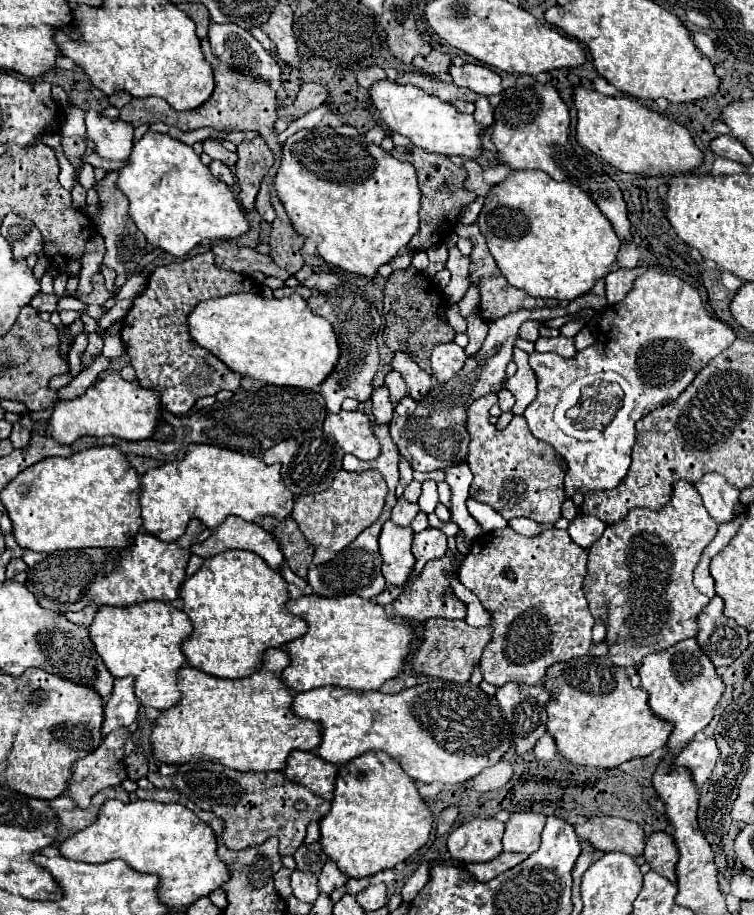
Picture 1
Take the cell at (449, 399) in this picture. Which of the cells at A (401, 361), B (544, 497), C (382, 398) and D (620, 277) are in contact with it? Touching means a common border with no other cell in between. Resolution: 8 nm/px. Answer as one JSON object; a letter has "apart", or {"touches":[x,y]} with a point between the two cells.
{"A":{"touches":[423,396]},"B":{"touches":[467,420]},"C":{"touches":[392,414]},"D":{"touches":[605,294]}}

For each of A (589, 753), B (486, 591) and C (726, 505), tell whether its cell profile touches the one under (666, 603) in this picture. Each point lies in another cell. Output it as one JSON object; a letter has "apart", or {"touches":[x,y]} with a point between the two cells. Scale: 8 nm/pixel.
{"A":{"touches":[611,660]},"B":{"touches":[583,588]},"C":{"touches":[705,507]}}

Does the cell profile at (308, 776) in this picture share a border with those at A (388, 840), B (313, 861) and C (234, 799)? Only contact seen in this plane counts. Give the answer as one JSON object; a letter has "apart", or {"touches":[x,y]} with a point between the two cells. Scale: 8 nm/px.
{"A":{"touches":[334,784]},"B":"apart","C":{"touches":[305,787]}}

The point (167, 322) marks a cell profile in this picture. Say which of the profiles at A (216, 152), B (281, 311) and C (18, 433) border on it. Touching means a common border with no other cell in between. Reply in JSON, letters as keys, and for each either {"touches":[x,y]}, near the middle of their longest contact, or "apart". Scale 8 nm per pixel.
{"A":"apart","B":{"touches":[205,347]},"C":"apart"}

